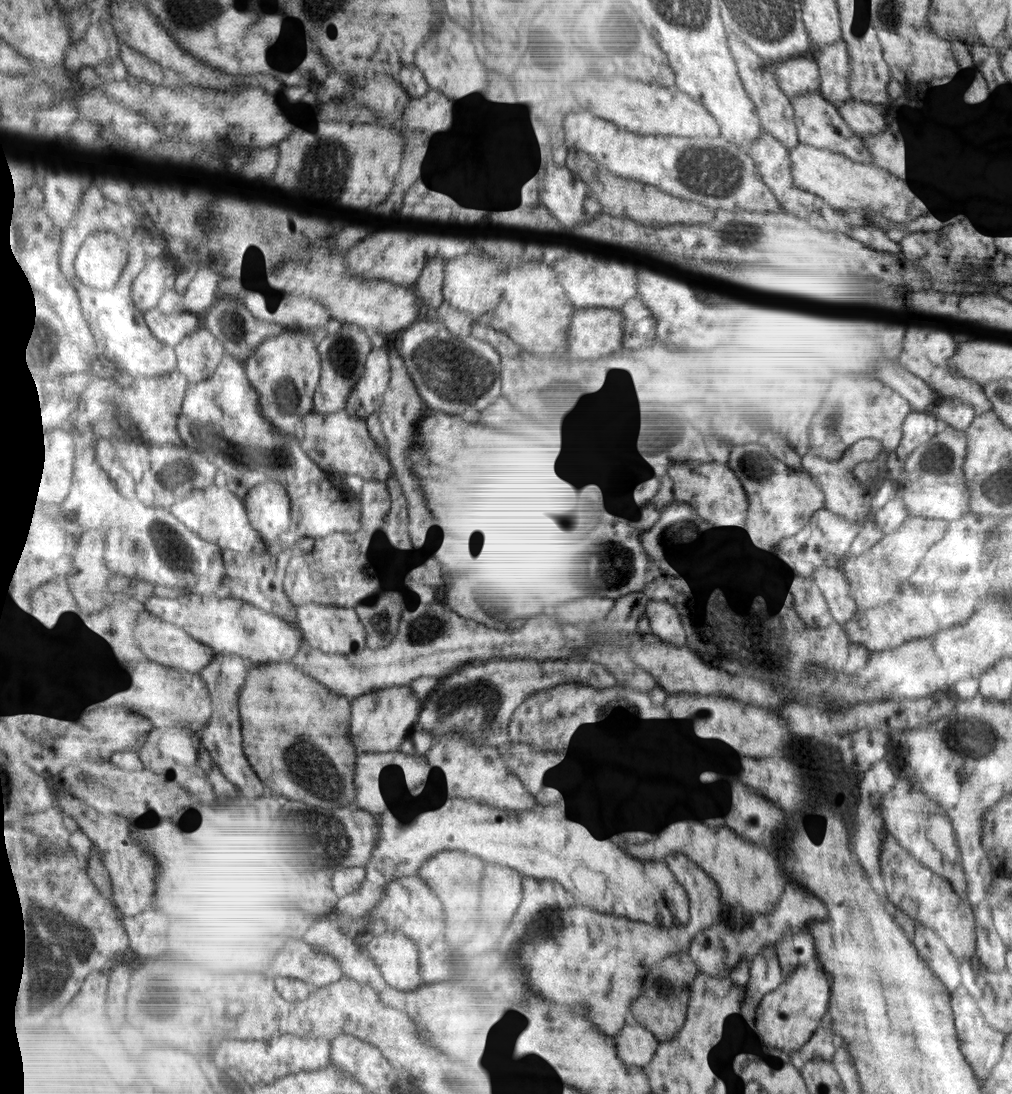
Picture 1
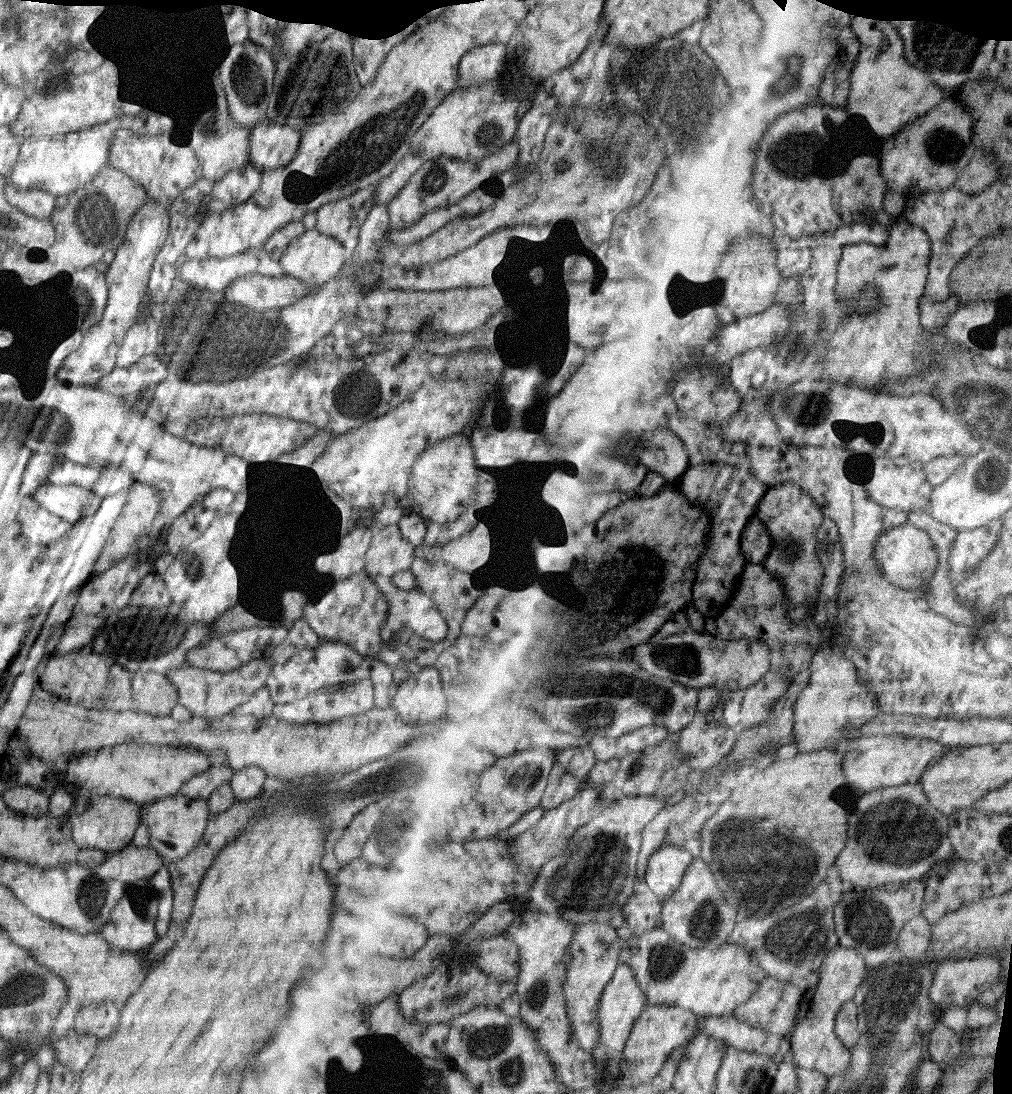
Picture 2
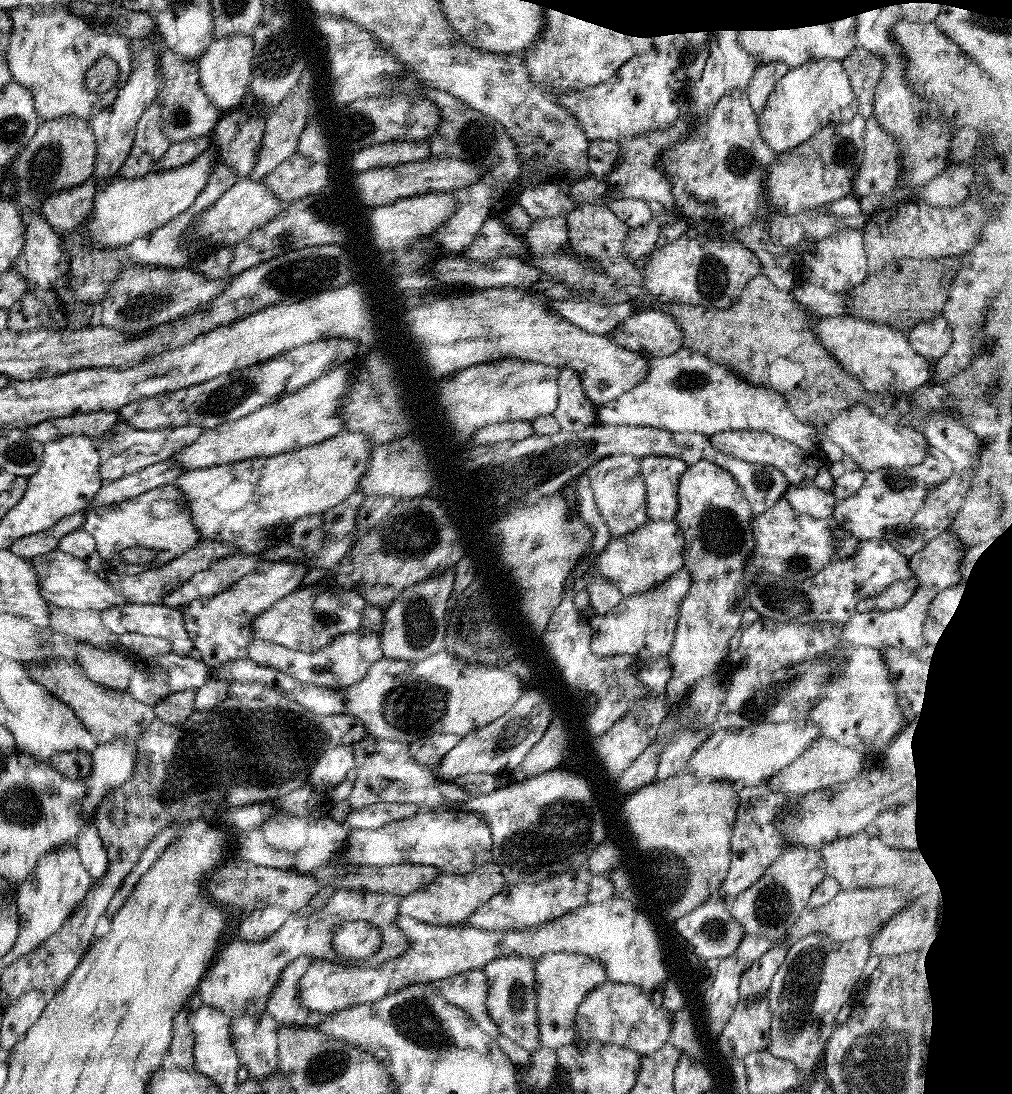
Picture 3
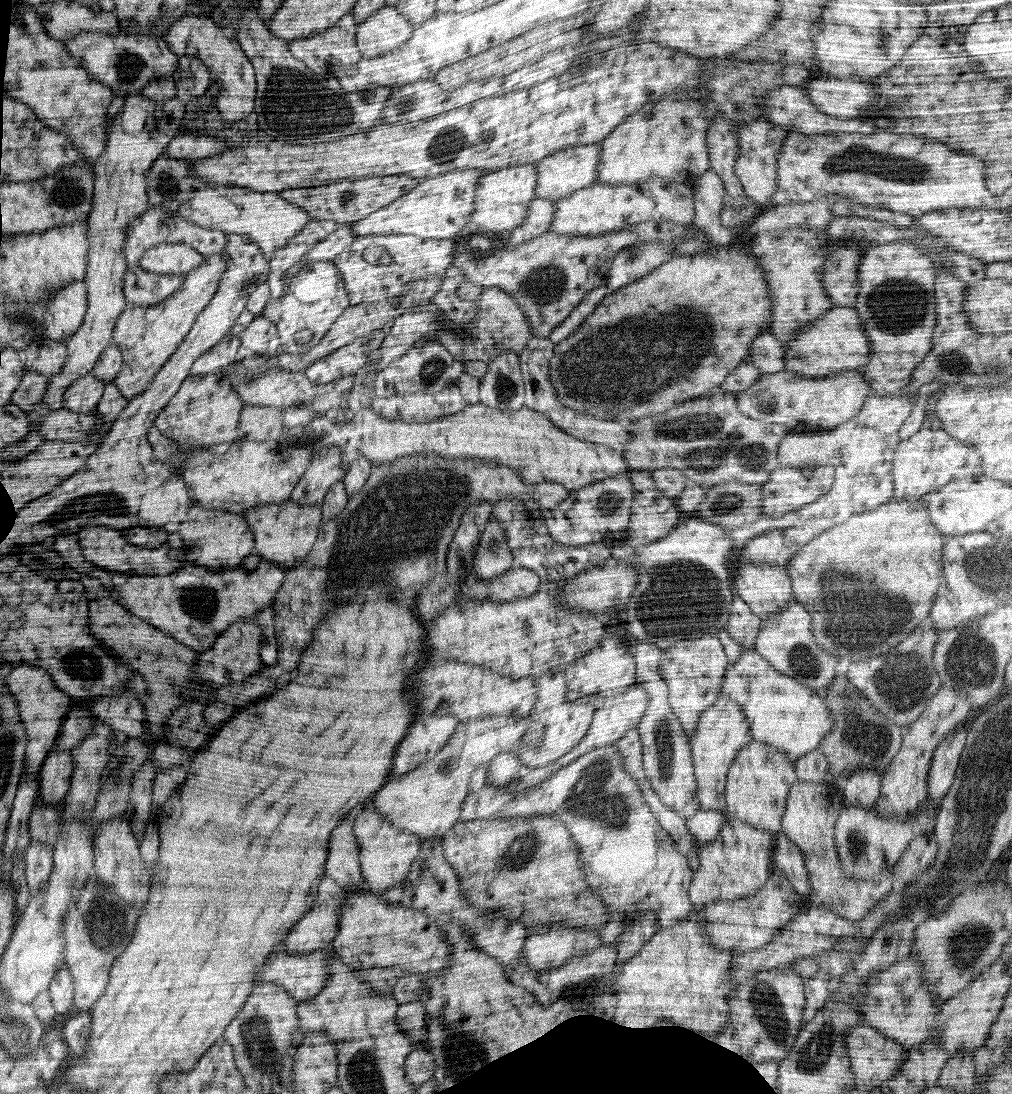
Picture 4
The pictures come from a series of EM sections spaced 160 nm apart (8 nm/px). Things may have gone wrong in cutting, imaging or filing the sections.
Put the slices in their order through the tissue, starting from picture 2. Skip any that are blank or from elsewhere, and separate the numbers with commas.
2, 4, 3, 1

